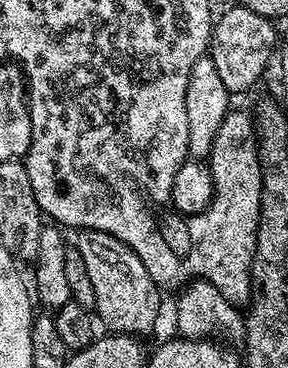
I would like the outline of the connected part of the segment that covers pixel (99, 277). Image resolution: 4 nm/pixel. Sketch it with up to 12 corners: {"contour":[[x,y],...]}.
{"contour":[[83,228],[93,311],[111,333],[152,331],[163,293],[112,234]]}

